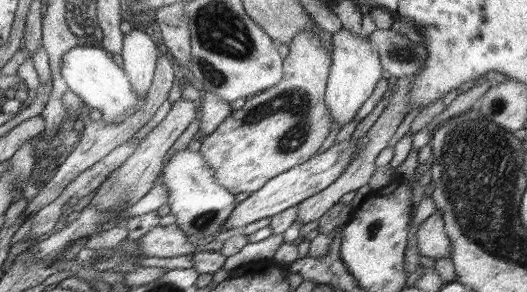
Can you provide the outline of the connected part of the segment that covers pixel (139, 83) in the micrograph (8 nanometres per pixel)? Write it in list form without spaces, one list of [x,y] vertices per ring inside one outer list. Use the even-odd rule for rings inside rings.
[[[135,29],[124,36],[124,69],[140,96],[147,95],[158,65],[159,52],[158,41],[145,30]]]

